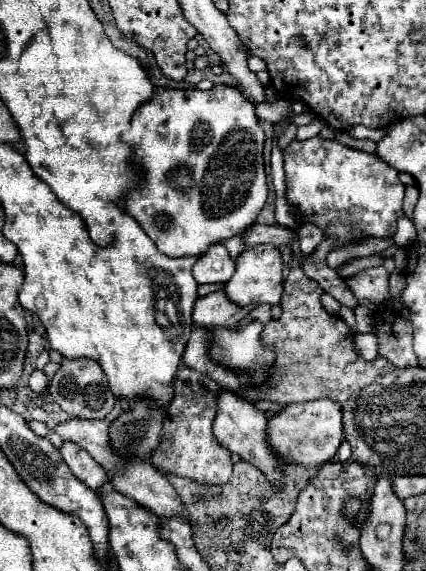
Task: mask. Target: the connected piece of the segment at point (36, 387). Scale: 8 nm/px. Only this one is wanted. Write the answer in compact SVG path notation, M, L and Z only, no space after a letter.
M35 370L33 374L31 374L31 378L29 378L29 382L27 382L27 386L31 388L31 392L33 394L41 394L43 390L45 390L45 386L47 386L47 376L41 372L41 370Z

